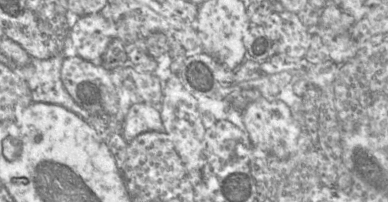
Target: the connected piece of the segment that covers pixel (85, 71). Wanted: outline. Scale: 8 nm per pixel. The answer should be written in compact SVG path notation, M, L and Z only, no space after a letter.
M79 56L64 58L61 81L74 102L86 111L116 112L117 92L111 72Z

